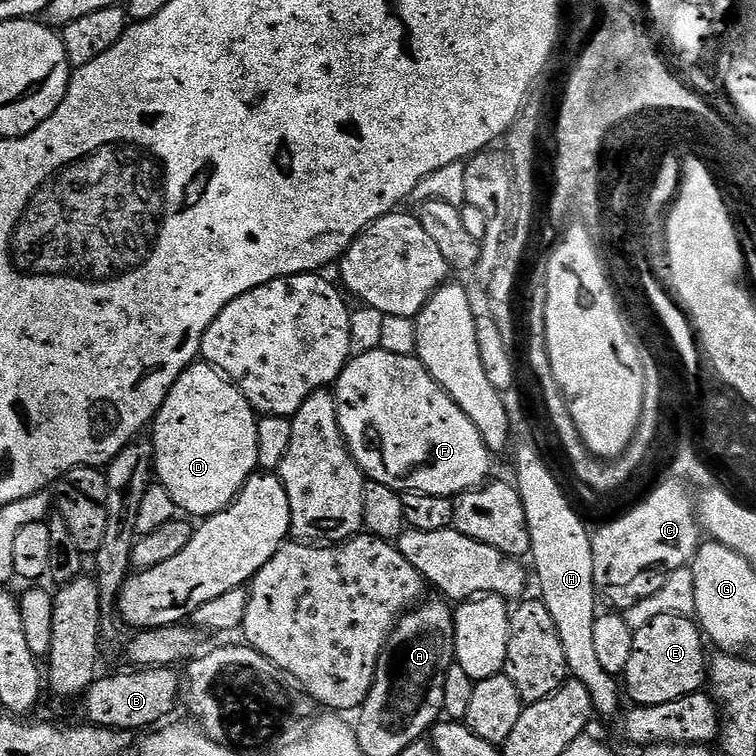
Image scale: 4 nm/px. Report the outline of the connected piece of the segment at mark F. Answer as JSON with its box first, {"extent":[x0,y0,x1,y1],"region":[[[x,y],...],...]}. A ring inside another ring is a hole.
{"extent":[334,347,493,498],"region":[[[379,347],[372,352],[353,355],[335,382],[334,395],[338,410],[338,426],[342,430],[344,441],[354,458],[354,462],[364,472],[368,480],[382,482],[382,486],[390,486],[401,494],[421,492],[422,494],[438,494],[439,496],[455,498],[461,492],[469,492],[471,488],[479,488],[489,479],[488,471],[492,468],[493,453],[486,446],[482,434],[478,434],[478,428],[474,426],[474,422],[470,422],[470,418],[466,414],[462,414],[462,410],[456,405],[454,398],[450,398],[450,394],[446,394],[446,390],[442,386],[438,386],[438,382],[428,373],[426,366],[416,356],[390,354]]]}

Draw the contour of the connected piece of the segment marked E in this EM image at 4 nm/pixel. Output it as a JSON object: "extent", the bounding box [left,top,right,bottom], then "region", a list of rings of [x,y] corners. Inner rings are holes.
{"extent":[622,614,706,706],"region":[[[661,614],[654,622],[635,629],[632,633],[634,646],[630,650],[630,662],[622,677],[626,696],[636,706],[658,706],[686,698],[686,694],[701,691],[706,684],[705,637],[702,629],[691,616]]]}

